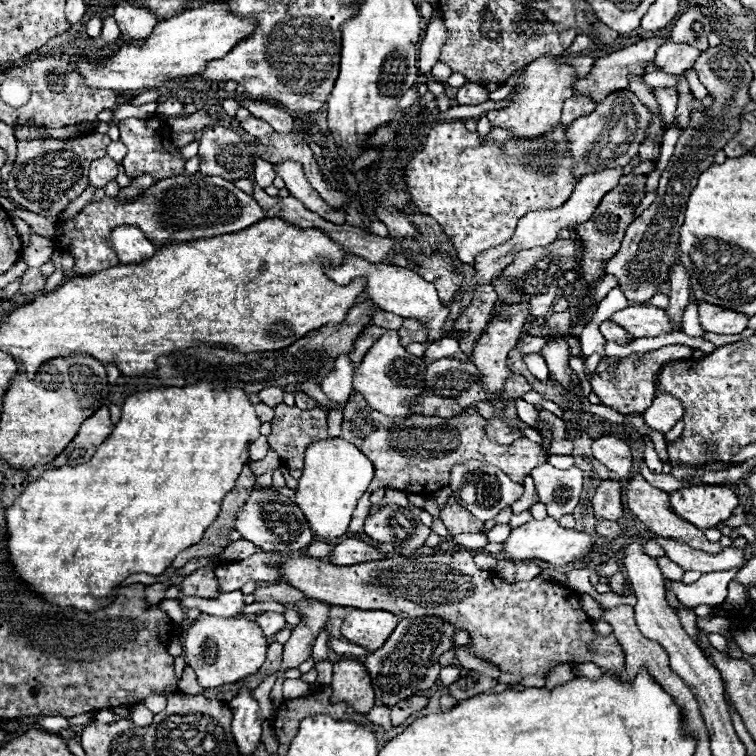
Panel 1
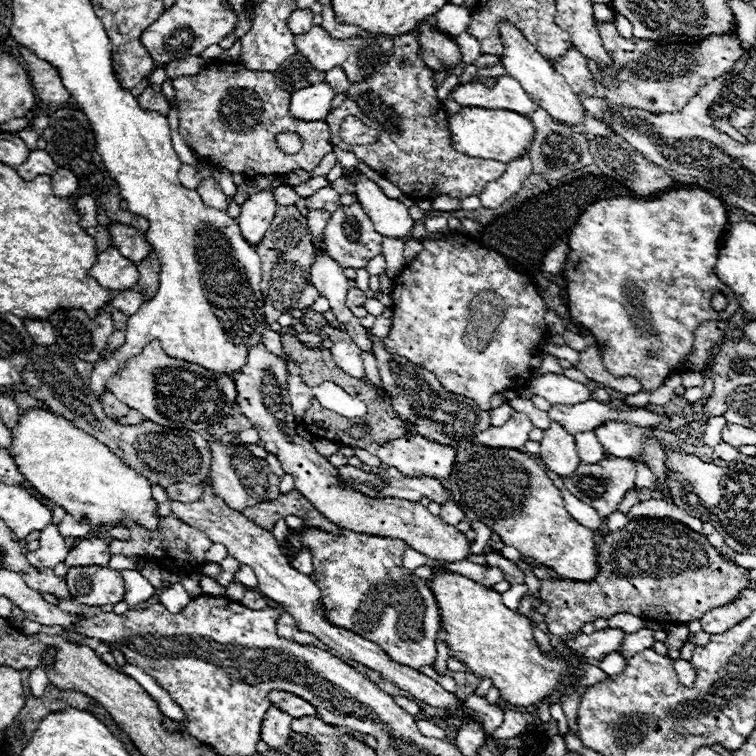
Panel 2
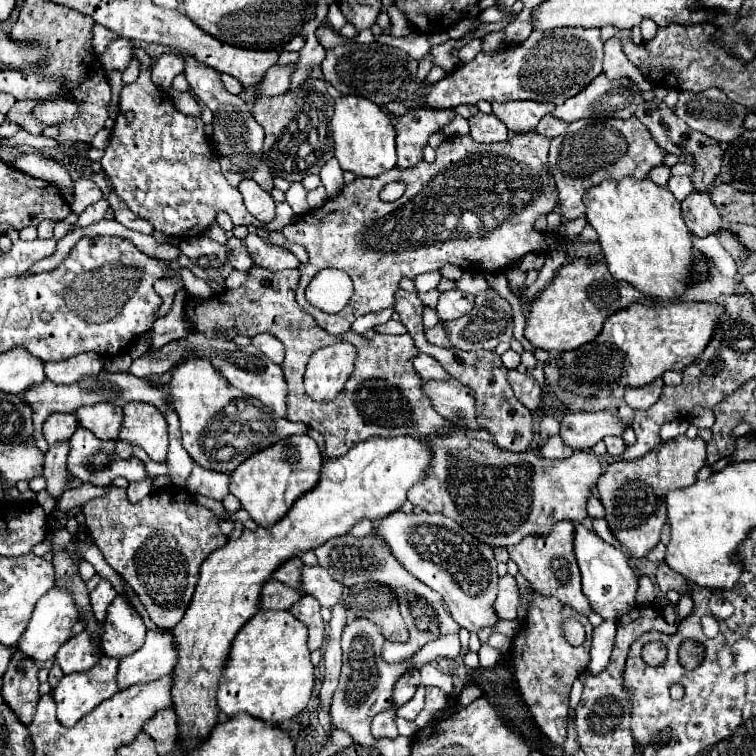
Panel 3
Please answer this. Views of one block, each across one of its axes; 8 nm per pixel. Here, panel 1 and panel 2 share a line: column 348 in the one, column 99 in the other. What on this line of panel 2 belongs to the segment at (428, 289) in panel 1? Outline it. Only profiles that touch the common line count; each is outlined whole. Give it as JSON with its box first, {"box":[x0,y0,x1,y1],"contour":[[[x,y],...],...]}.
{"box":[90,248,138,290],"contour":[[[108,248],[98,254],[98,262],[90,268],[90,276],[98,278],[108,290],[130,290],[138,284],[138,268],[134,262],[124,258],[116,248]]]}

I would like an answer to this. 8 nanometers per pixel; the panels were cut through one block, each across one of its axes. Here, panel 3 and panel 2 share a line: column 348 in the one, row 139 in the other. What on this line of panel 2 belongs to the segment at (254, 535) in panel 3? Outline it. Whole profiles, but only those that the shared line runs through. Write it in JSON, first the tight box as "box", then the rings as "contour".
{"box":[448,106,534,162],"contour":[[[464,106],[460,112],[452,114],[448,118],[448,132],[452,146],[456,146],[458,152],[474,158],[484,160],[498,160],[498,162],[510,162],[524,154],[524,150],[530,146],[534,136],[534,124],[530,118],[520,116],[510,110],[488,110],[488,108],[470,108]]]}

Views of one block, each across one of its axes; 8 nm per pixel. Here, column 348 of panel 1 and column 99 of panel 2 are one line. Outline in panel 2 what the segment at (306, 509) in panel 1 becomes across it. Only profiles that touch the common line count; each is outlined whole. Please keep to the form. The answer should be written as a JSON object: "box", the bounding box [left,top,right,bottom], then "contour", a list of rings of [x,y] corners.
{"box":[10,408,158,530],"contour":[[[28,408],[22,410],[10,434],[10,456],[20,474],[30,486],[56,502],[56,506],[66,508],[76,520],[88,516],[86,524],[90,526],[98,526],[100,522],[112,526],[122,522],[122,518],[130,518],[148,530],[158,526],[158,516],[154,516],[158,504],[152,500],[152,486],[148,480],[124,466],[102,442],[74,428],[66,418],[42,408]]]}

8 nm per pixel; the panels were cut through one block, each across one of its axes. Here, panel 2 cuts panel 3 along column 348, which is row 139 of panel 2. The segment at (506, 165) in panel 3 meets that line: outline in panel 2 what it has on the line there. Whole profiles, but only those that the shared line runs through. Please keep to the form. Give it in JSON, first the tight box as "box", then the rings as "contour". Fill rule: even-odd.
{"box":[172,64,332,174],"contour":[[[210,64],[198,72],[194,78],[176,78],[172,80],[176,100],[178,100],[178,114],[180,114],[180,136],[196,152],[200,158],[208,160],[210,164],[230,170],[230,174],[288,174],[296,168],[312,172],[320,160],[332,150],[330,132],[326,122],[302,122],[294,120],[288,112],[288,92],[278,88],[274,82],[272,72],[254,72],[246,70],[242,64]],[[280,132],[294,132],[302,138],[302,150],[296,154],[286,154],[278,148],[276,136]]]}

